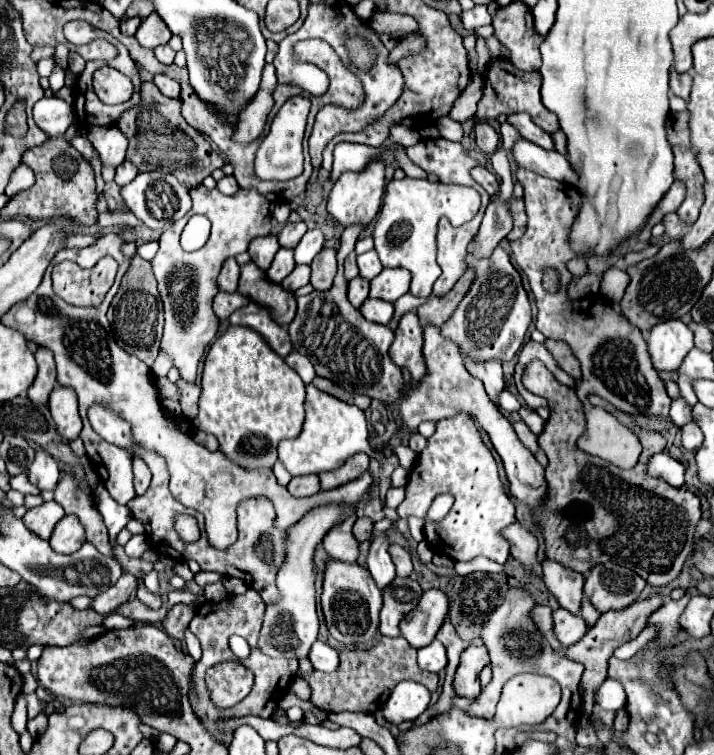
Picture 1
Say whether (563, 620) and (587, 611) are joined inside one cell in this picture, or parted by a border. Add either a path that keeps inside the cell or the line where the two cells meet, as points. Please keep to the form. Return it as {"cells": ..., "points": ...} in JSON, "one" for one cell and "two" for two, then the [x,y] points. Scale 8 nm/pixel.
{"cells":"two","points":[[579,614],[582,615],[582,617],[586,620],[586,623],[588,623],[588,625],[591,628]]}

